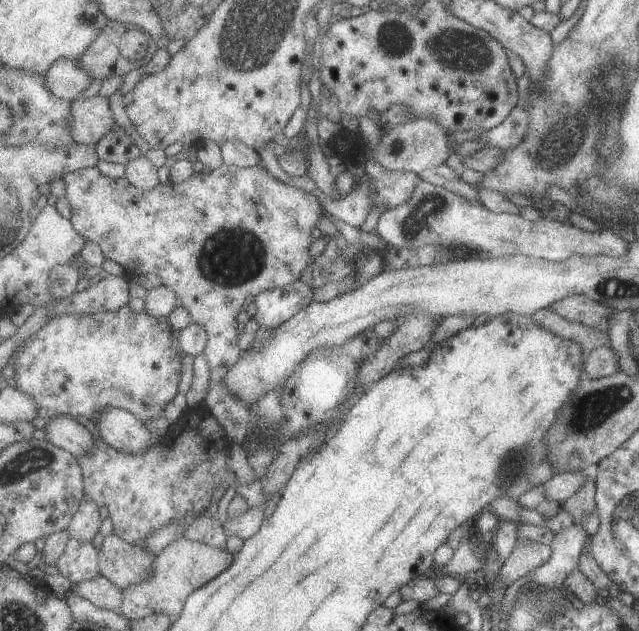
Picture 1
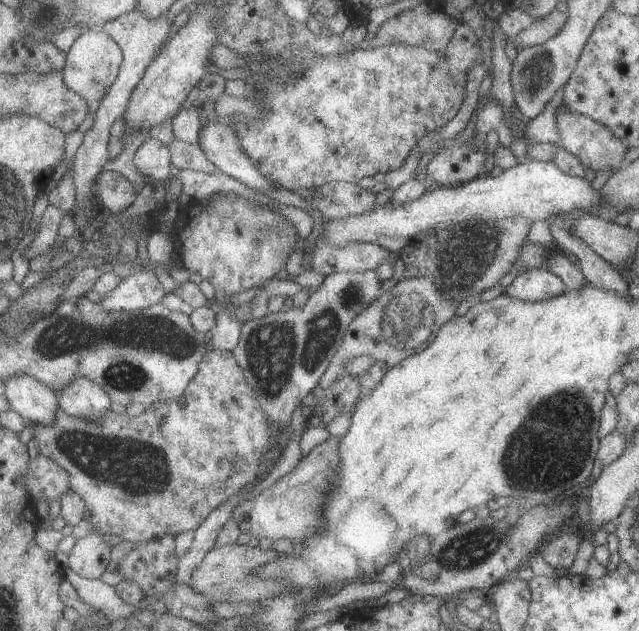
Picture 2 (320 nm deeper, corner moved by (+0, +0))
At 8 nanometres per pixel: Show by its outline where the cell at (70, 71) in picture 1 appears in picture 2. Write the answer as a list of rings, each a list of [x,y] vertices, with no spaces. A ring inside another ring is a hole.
[[[104,29],[84,30],[68,51],[66,69],[62,72],[67,86],[83,95],[90,103],[90,115],[95,116],[109,89],[119,76],[124,61],[121,46]]]

